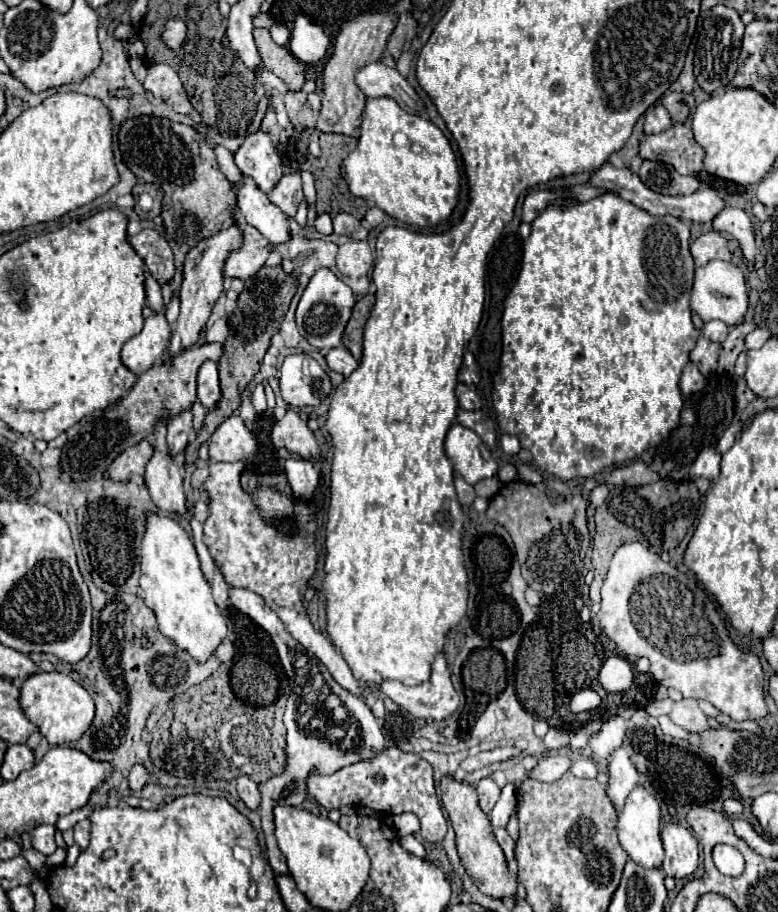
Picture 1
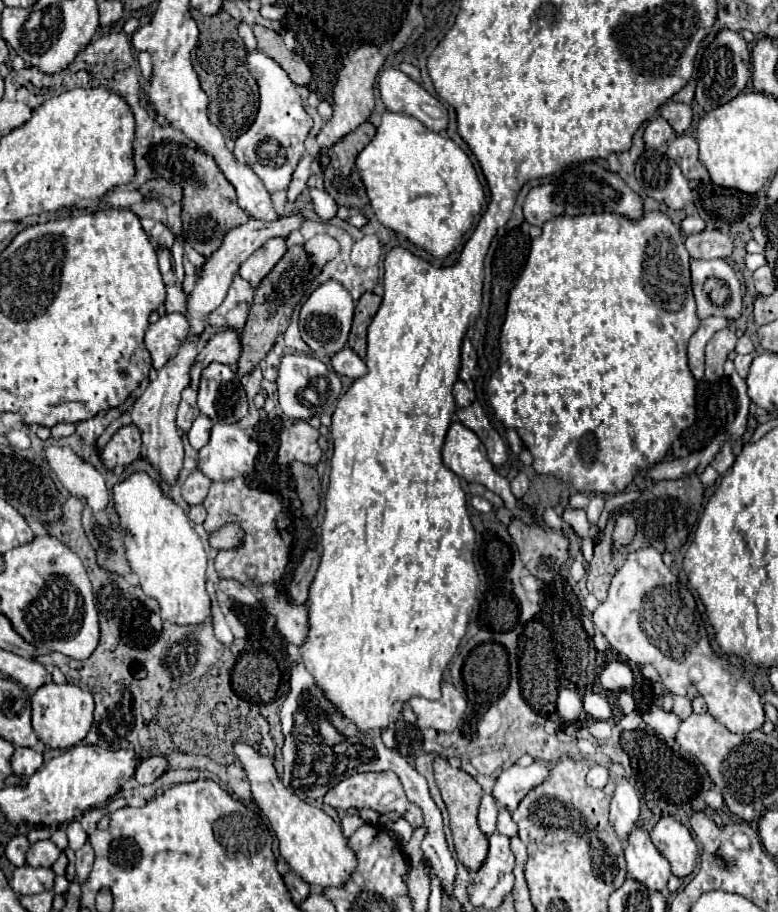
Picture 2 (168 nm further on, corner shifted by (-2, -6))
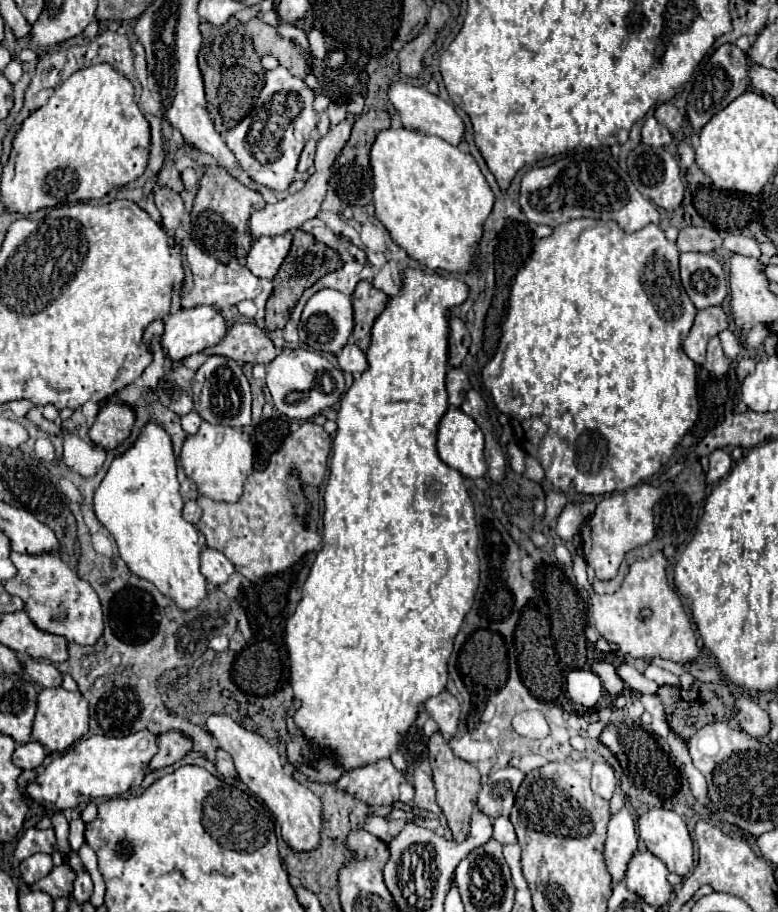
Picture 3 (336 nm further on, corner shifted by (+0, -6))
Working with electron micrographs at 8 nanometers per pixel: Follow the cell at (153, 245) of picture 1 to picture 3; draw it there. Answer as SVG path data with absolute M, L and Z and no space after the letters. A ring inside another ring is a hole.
M159 188L155 194L155 204L163 216L163 226L173 232L179 226L179 220L185 212L185 204L181 194L169 190L169 188Z

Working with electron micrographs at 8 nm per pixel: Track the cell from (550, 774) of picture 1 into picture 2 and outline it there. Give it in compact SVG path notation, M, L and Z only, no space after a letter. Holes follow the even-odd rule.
M533 762L531 766L513 764L511 768L503 770L493 786L493 796L499 806L507 806L511 812L517 804L539 784L547 780L551 768L547 762Z

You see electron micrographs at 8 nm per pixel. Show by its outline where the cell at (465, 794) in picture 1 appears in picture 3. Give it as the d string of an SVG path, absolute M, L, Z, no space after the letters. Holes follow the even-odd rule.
M439 732L429 738L429 762L433 768L433 782L437 788L437 804L441 806L441 810L449 822L453 838L457 842L463 842L469 834L469 818L471 818L471 812L477 804L479 770L473 764L457 758L453 754L453 750L449 748L449 742Z

